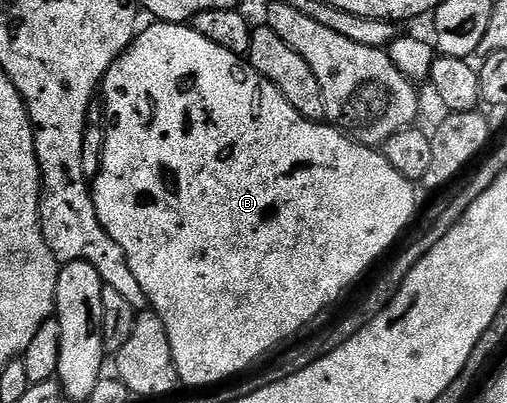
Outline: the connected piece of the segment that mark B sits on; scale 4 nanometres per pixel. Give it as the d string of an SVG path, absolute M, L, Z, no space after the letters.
M161 21L151 23L151 26L144 33L142 30L135 40L131 42L130 47L112 63L109 71L103 76L101 101L102 97L103 105L107 108L105 117L109 124L106 126L103 138L103 162L99 168L99 174L96 175L91 185L91 198L95 204L97 219L101 223L101 227L105 227L105 231L113 239L113 243L117 243L117 247L121 247L121 251L125 251L125 259L129 263L129 271L133 271L133 276L137 278L137 283L141 283L141 291L145 291L148 306L165 323L165 331L169 331L169 347L173 347L173 363L177 367L179 380L184 386L215 385L218 381L225 380L226 377L235 377L242 369L249 368L258 357L265 356L278 341L287 341L294 333L301 332L322 309L329 308L402 235L403 228L410 223L411 216L415 213L416 186L412 182L407 181L405 175L397 175L397 171L393 171L393 167L389 167L389 159L385 159L382 151L353 140L342 129L337 129L330 123L310 121L308 117L302 117L287 102L285 95L281 95L281 91L277 91L277 87L273 87L273 83L269 83L269 79L265 79L260 75L244 58L233 55L233 51L225 51L225 47L217 47L217 43L205 39L205 35L197 35L197 31L191 28L190 24Z

